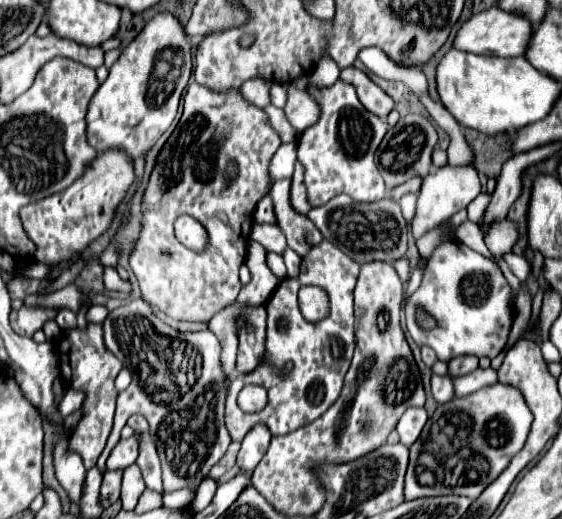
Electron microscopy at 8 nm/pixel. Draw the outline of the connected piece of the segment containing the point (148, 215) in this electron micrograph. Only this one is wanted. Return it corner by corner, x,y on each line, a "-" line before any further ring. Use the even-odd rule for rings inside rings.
197,82
187,86
183,96
183,116
171,138
165,142
147,184
143,202
143,234
129,258
131,270
139,280
139,288
145,300
149,300
155,308
173,320
187,322
209,322
215,312
235,302
241,290
239,268
247,256
255,204
271,190
273,182
269,176
269,162
279,146
281,140
269,124
265,110
249,104
239,90
231,88
231,92
211,92
-
229,162
237,162
237,176
225,182
225,166
-
181,214
197,218
197,222
201,222
201,226
207,230
209,244
203,252
179,250
179,240
173,234
173,224

